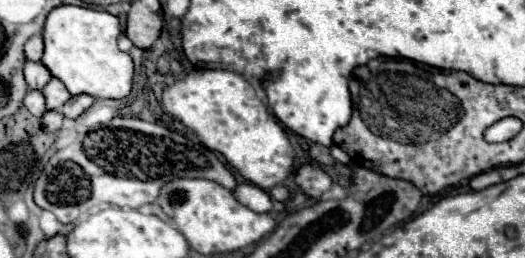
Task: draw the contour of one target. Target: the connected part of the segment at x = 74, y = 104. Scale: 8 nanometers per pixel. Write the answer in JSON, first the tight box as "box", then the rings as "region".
{"box":[62,94,94,118],"region":[[[78,94],[78,96],[72,96],[64,108],[62,108],[62,114],[66,118],[78,118],[86,108],[90,108],[94,104],[94,98],[88,96],[88,94]]]}

